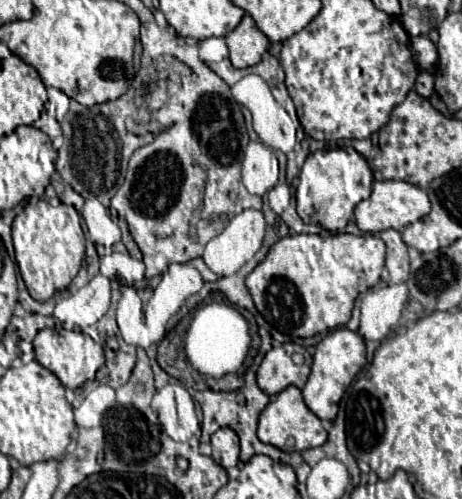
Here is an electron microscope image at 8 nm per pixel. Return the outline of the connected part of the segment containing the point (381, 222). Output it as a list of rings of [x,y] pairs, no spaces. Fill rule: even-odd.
[[[374,181],[372,195],[354,209],[356,225],[364,233],[380,233],[386,229],[402,229],[430,213],[430,201],[424,189],[406,181]]]

